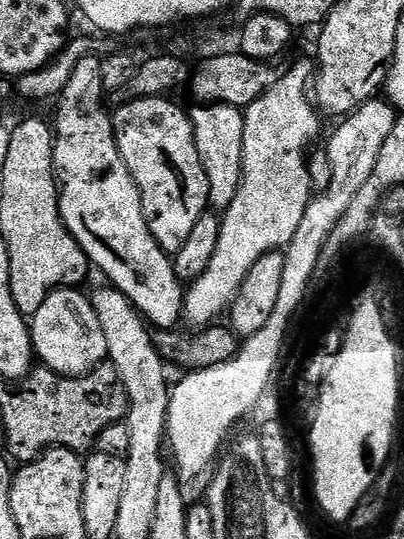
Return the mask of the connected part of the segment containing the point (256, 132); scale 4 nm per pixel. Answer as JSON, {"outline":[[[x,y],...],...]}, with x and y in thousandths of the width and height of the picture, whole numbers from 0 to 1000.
{"outline":[[[757,111],[733,113],[644,184],[604,204],[594,353],[584,353],[574,382],[557,386],[547,403],[545,449],[535,449],[535,471],[525,471],[515,501],[458,536],[455,594],[473,601],[473,610],[527,603],[547,588],[540,584],[567,573],[614,501],[653,471],[710,458],[770,375],[760,291],[767,265],[797,237],[800,217],[762,169],[782,134],[780,121],[770,113],[767,119]]]}

